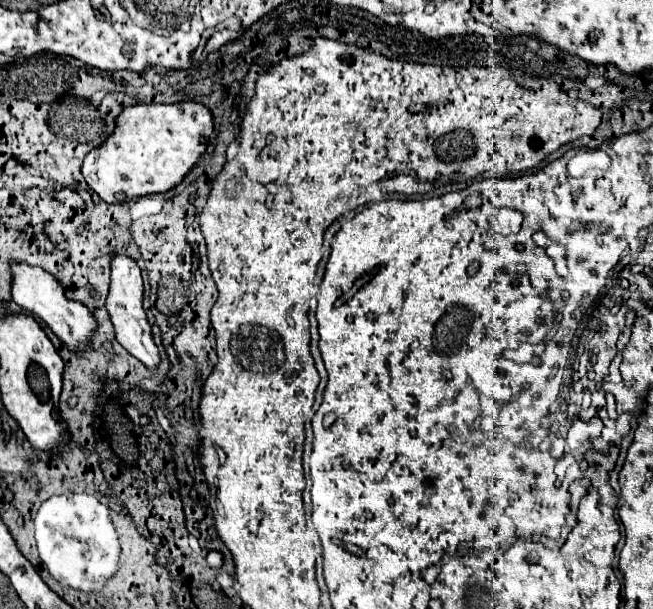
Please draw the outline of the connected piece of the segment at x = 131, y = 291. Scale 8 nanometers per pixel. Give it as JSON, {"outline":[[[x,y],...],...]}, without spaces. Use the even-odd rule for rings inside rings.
{"outline":[[[115,255],[113,263],[111,263],[111,289],[109,289],[109,297],[107,297],[107,311],[109,311],[111,321],[115,325],[117,341],[121,341],[121,345],[133,357],[137,357],[147,369],[155,371],[161,363],[161,357],[159,357],[159,349],[153,341],[153,333],[151,333],[151,325],[149,325],[147,315],[145,315],[145,309],[143,309],[141,271],[131,257]]]}

